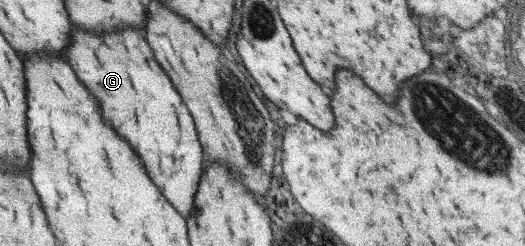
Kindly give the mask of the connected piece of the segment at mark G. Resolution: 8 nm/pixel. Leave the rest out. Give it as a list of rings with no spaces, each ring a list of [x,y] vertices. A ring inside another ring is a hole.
[[[72,27],[72,33],[72,45],[66,51],[66,59],[72,65],[76,77],[80,77],[80,83],[86,85],[92,91],[92,95],[100,101],[102,117],[114,127],[120,137],[128,141],[160,193],[182,217],[188,217],[194,207],[194,197],[206,161],[191,113],[187,105],[184,105],[175,85],[172,85],[171,78],[156,63],[154,53],[148,47],[144,35],[132,29],[110,35],[86,35],[76,27]]]

